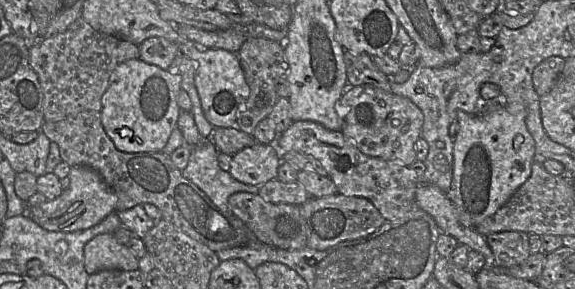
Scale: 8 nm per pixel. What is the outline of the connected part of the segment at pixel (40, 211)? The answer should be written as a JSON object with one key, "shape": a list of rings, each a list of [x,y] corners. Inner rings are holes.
{"shape":[[[74,166],[71,167],[68,178],[70,184],[59,197],[38,206],[26,204],[22,216],[29,217],[40,227],[51,232],[74,232],[89,229],[115,212],[116,195],[95,170],[86,166]]]}

